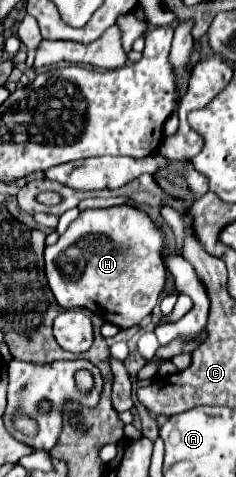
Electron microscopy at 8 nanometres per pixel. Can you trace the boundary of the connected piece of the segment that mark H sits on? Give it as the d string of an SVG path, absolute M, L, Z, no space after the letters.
M112 206L104 210L86 210L68 226L56 244L44 250L44 272L56 302L64 310L88 308L102 320L118 328L132 328L146 318L156 306L156 298L166 286L168 270L162 262L166 236L156 224L136 206Z

